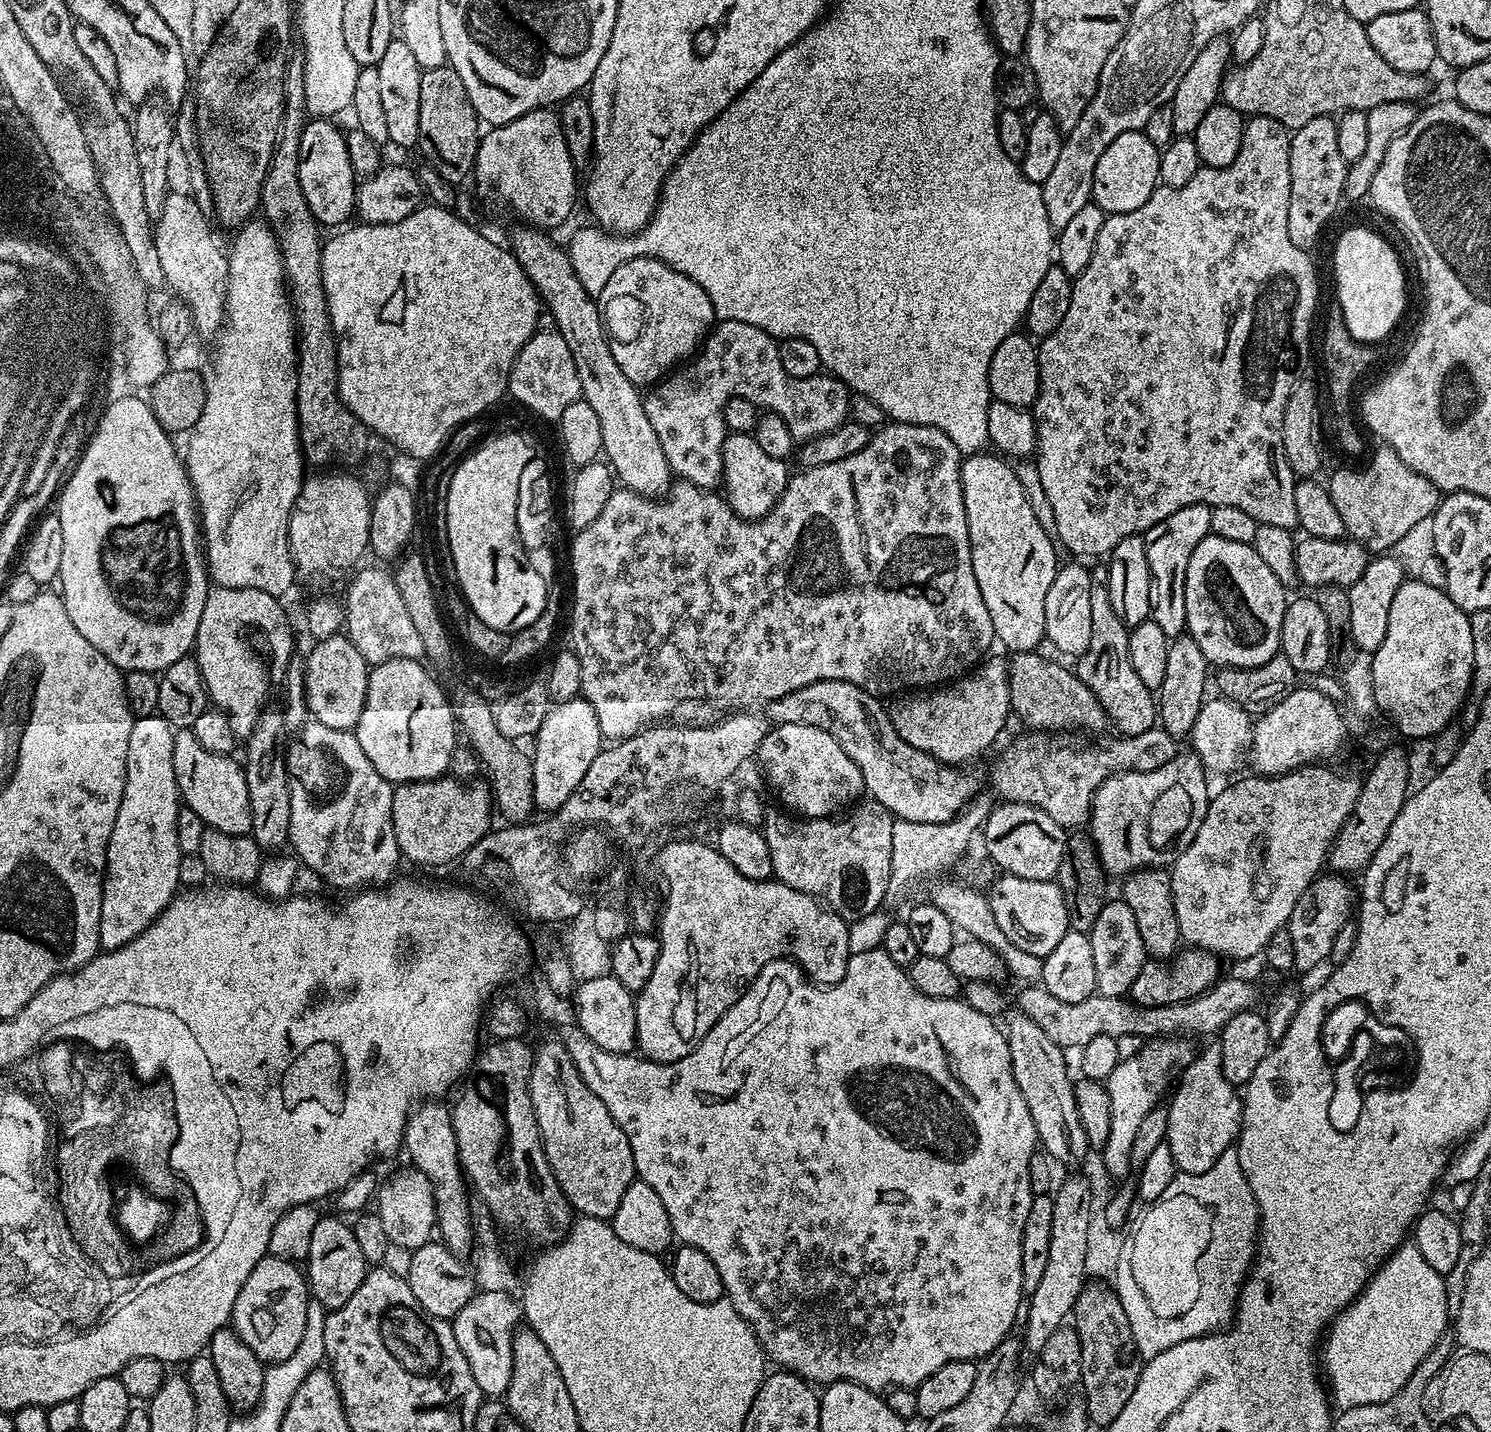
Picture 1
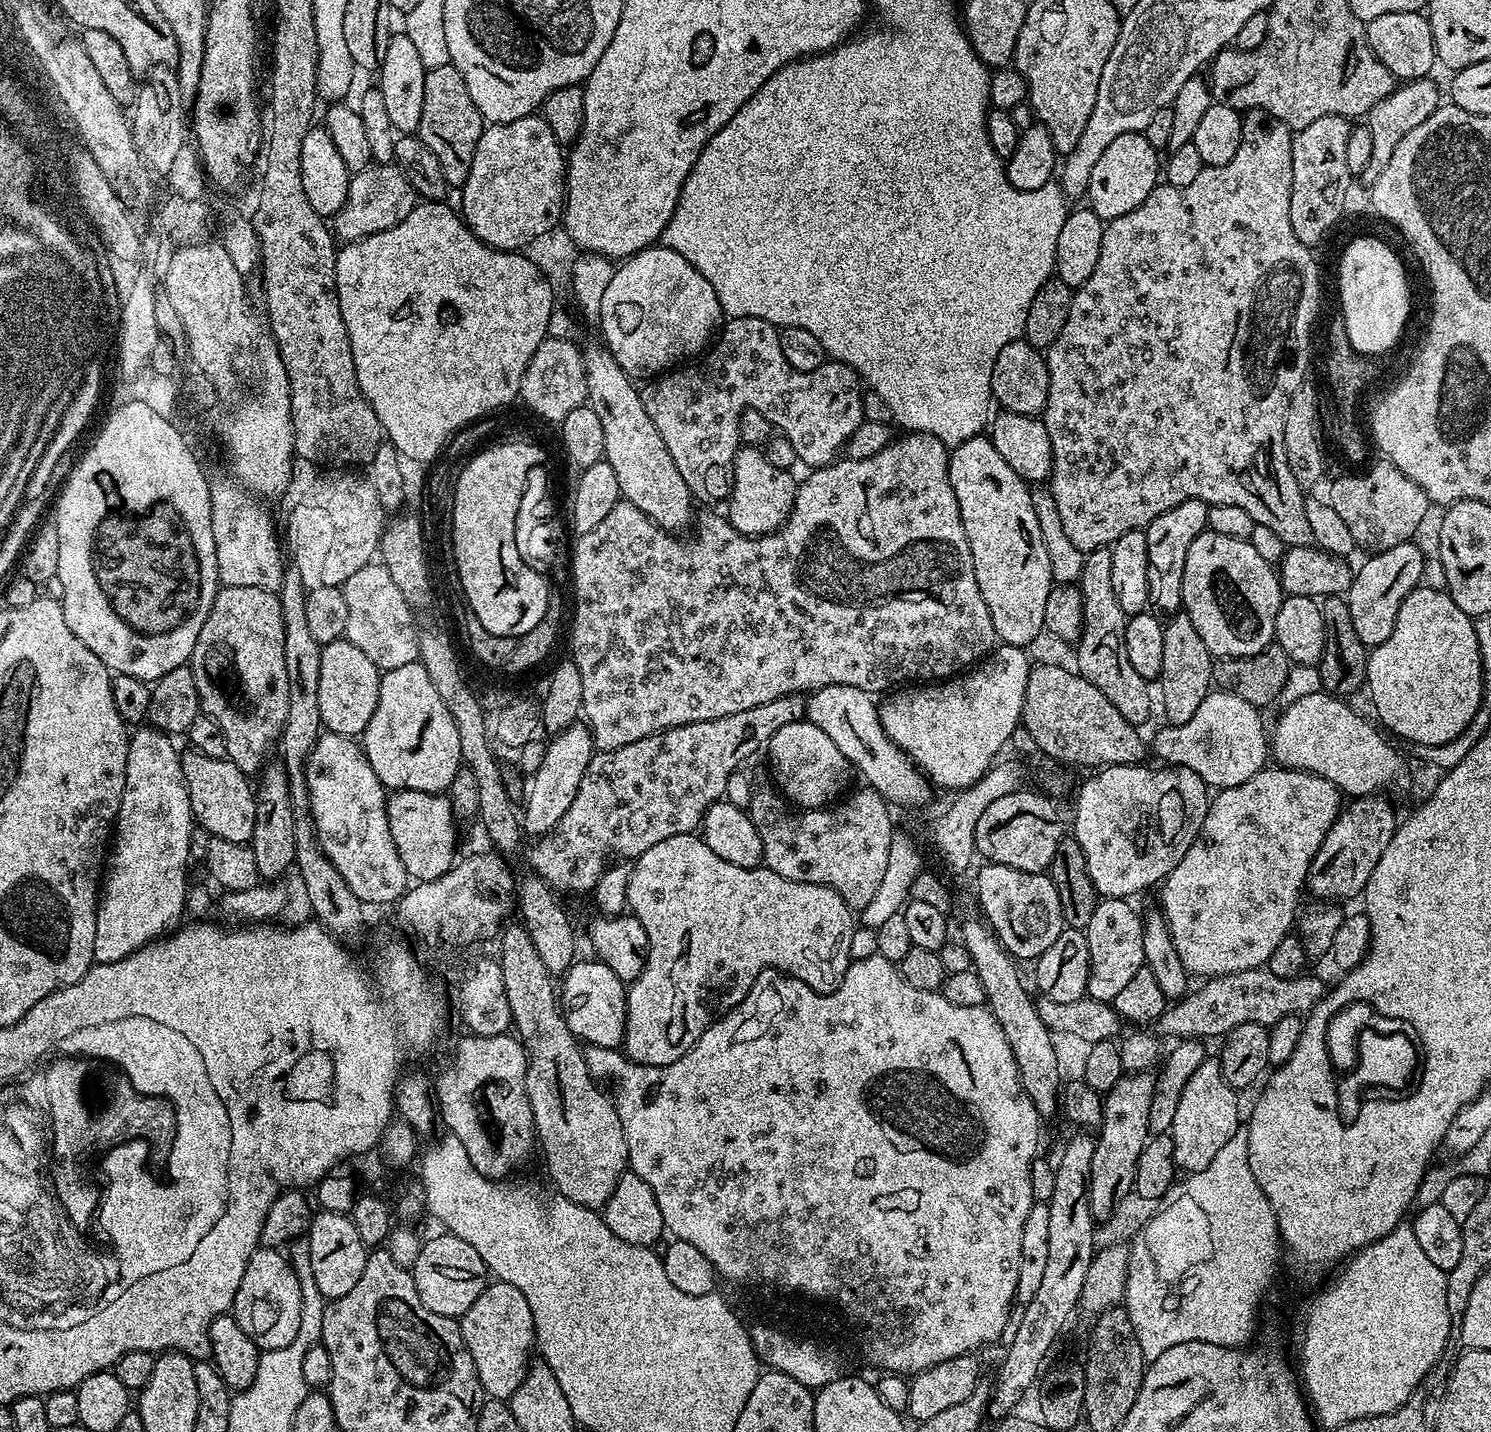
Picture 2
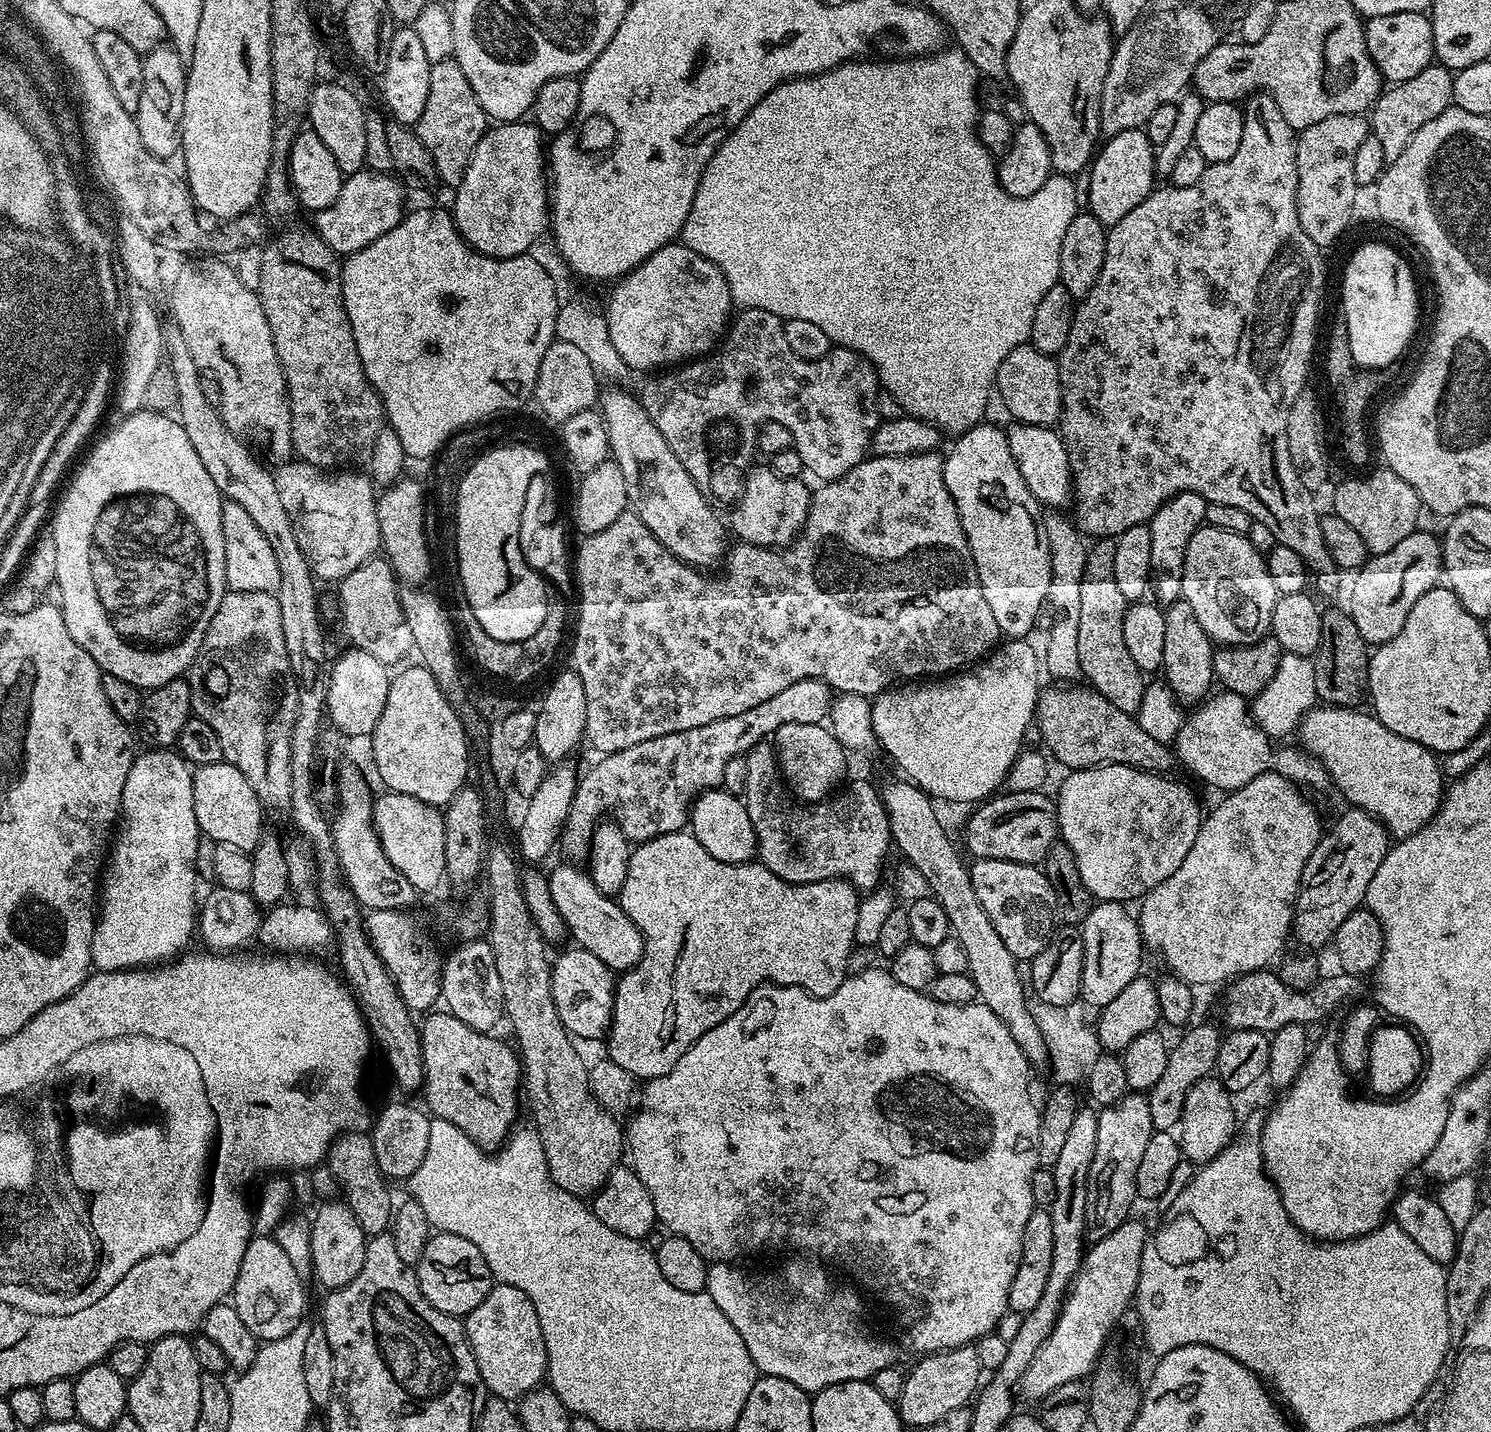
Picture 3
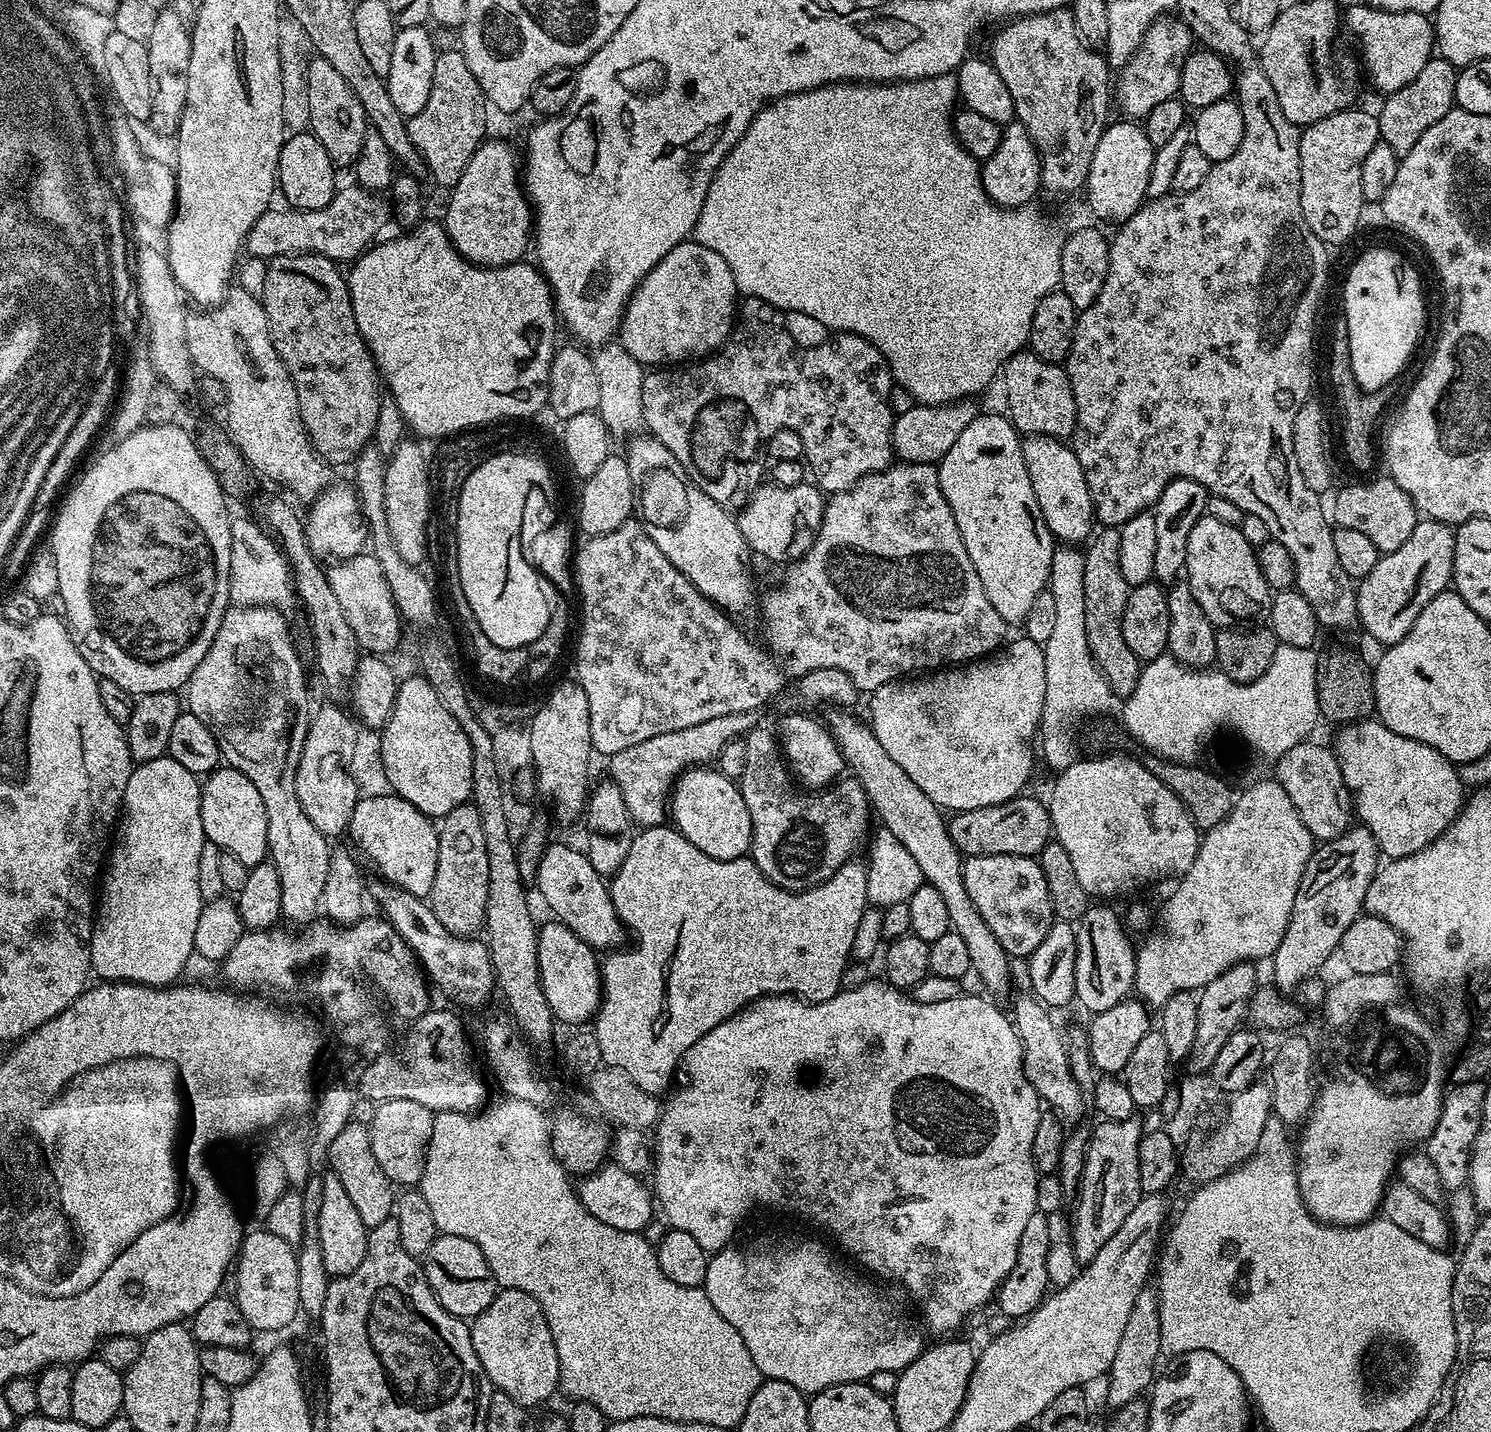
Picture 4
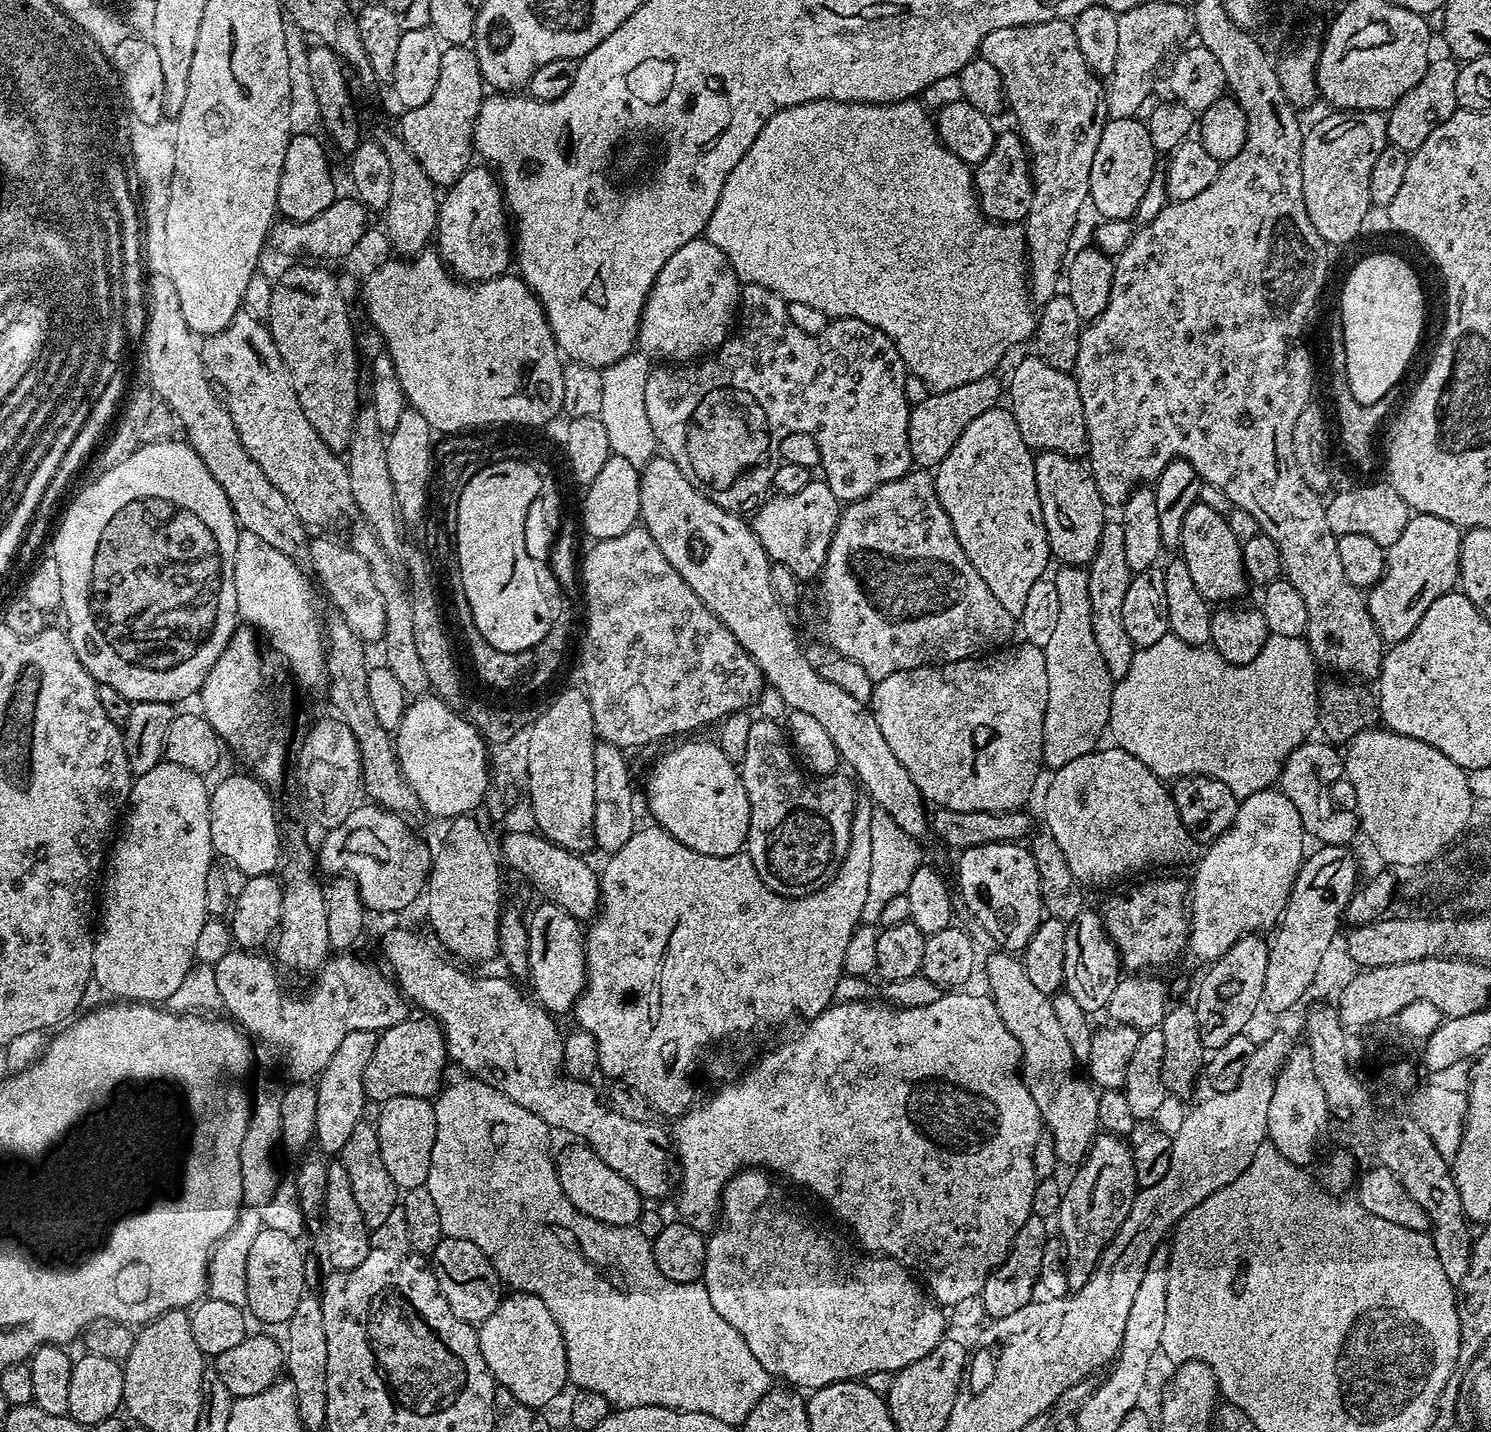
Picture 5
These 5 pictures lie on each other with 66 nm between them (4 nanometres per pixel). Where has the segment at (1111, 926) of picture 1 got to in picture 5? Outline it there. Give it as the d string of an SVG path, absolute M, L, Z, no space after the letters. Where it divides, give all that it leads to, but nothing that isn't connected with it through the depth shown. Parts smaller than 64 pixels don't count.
M1085 910L1068 924L1066 934L1066 974L1064 988L1073 996L1082 1010L1089 1014L1103 1013L1114 990L1122 979L1120 955L1104 928L1104 918L1099 911Z

